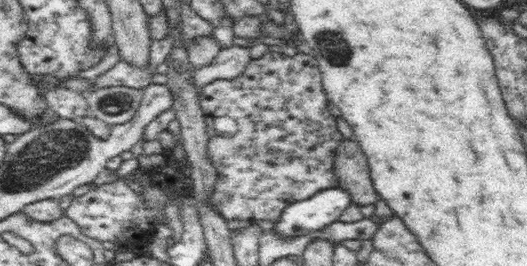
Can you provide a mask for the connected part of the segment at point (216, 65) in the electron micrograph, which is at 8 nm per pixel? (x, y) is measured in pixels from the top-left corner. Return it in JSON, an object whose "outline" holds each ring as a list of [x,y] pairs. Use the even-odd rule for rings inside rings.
{"outline":[[[228,47],[220,49],[214,63],[206,67],[197,67],[193,70],[194,86],[200,91],[203,85],[216,79],[234,79],[245,71],[249,49],[244,47]]]}

